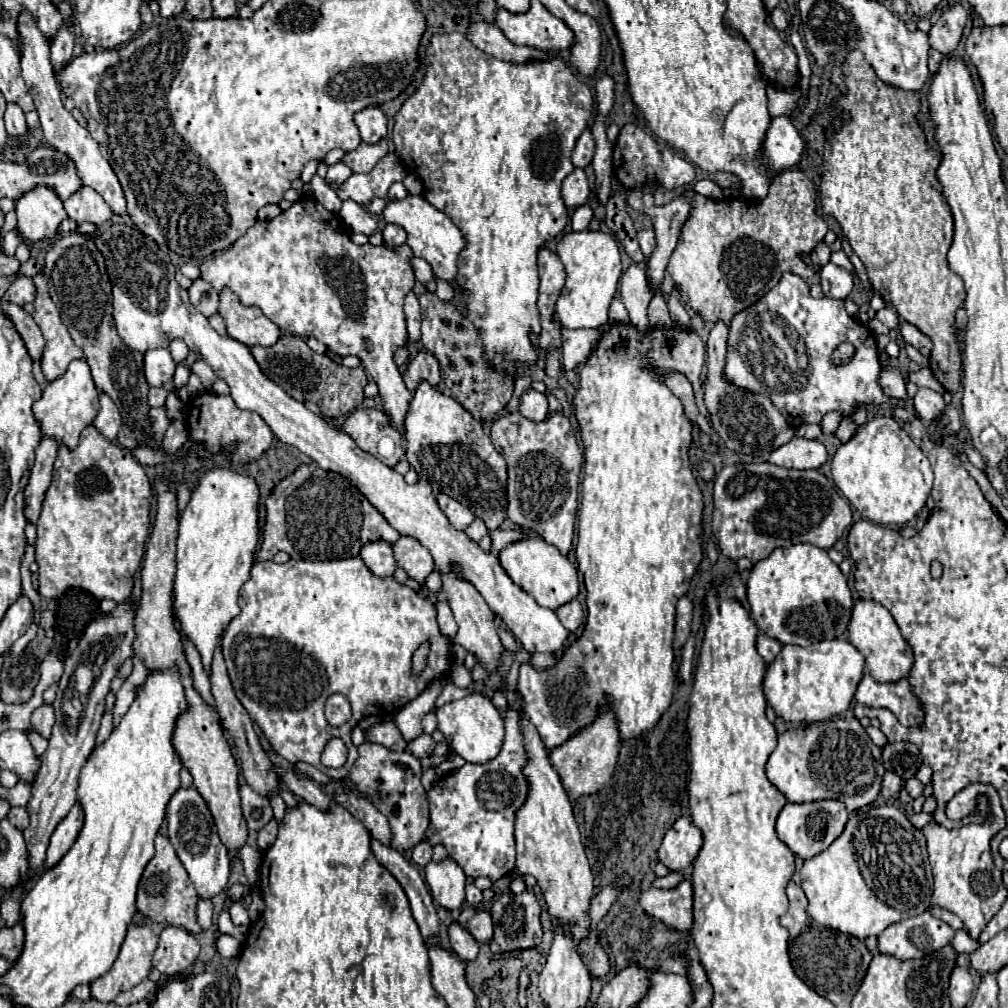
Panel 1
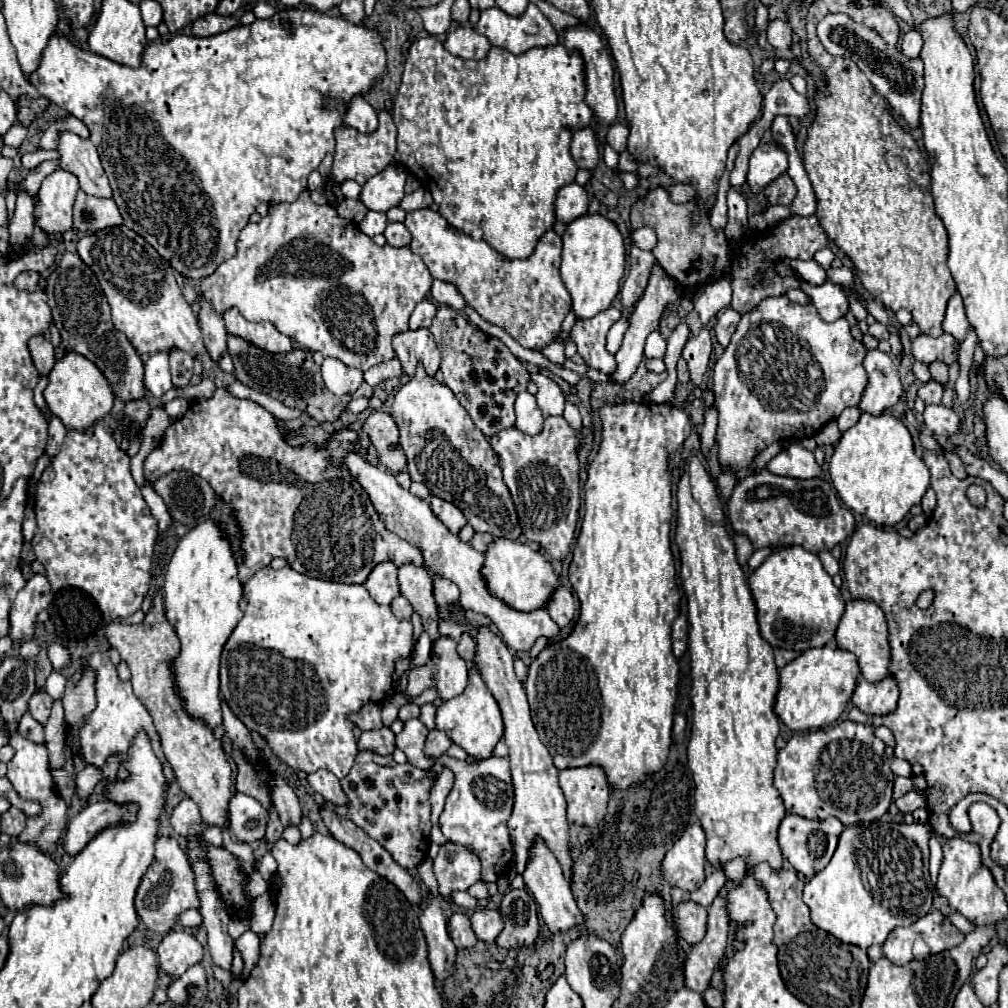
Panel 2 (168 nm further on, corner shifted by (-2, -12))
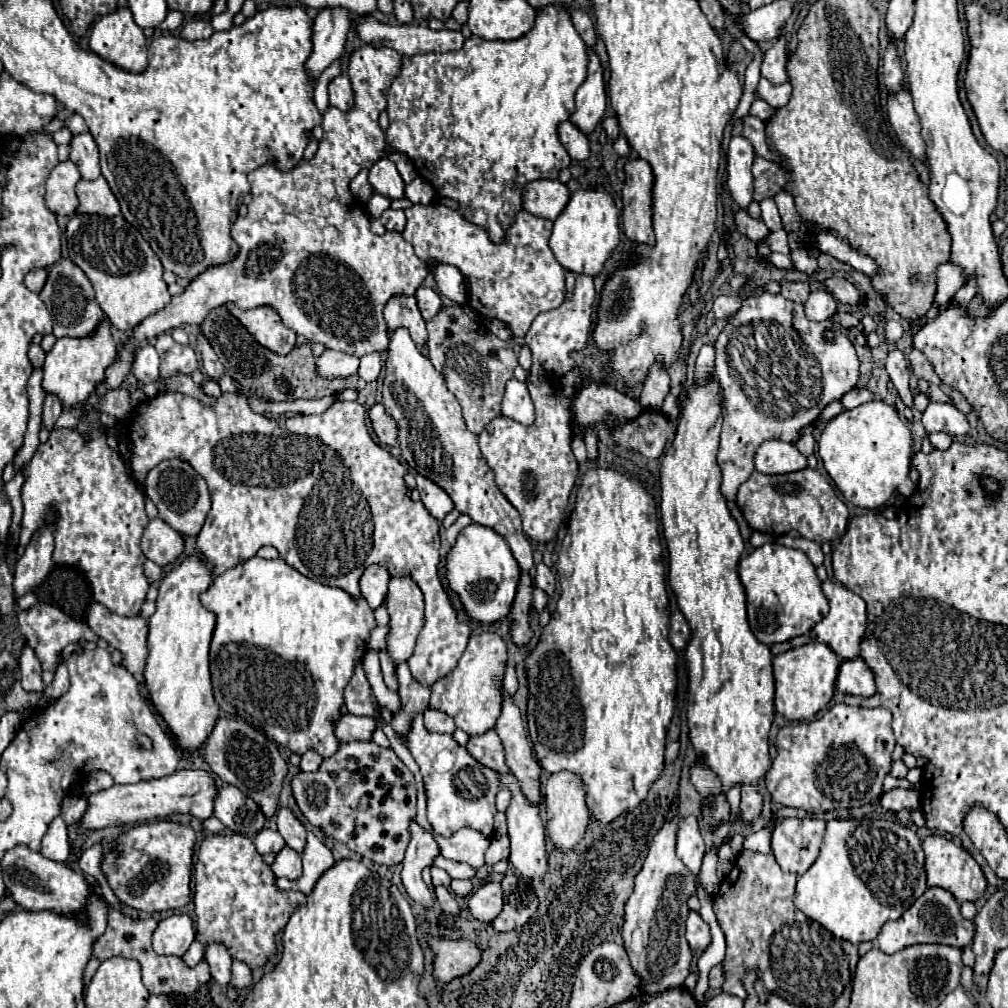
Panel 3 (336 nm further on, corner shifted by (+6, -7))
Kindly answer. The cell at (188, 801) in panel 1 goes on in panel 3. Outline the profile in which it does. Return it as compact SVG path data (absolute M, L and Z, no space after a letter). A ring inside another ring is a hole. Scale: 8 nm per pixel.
M208 945L206 947L206 961L212 971L212 979L220 985L230 985L232 979L232 957L226 953L224 945Z

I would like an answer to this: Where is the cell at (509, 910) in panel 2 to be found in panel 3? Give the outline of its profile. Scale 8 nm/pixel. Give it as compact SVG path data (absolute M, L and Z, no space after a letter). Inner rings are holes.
M506 873L502 879L502 889L504 889L504 909L500 911L500 915L492 921L496 931L512 931L514 927L522 927L530 915L536 913L538 909L538 895L532 889L532 883L516 873Z

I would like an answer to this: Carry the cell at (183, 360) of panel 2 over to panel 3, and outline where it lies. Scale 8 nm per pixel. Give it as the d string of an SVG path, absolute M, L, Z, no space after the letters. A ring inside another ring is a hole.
M178 375L178 377L164 379L164 381L160 383L160 387L164 387L164 389L178 389L180 393L190 395L190 397L202 401L202 405L214 405L214 403L216 403L216 397L206 395L206 393L192 381L190 375Z

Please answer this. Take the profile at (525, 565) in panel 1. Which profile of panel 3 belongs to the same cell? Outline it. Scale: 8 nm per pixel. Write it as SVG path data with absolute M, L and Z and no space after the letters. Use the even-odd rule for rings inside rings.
M478 523L464 527L446 555L448 587L460 597L466 615L478 623L496 623L510 613L518 577L518 563L506 541L494 529Z

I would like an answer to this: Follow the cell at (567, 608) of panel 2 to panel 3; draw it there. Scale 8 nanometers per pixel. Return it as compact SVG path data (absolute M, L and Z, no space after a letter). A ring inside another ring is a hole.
M544 563L536 565L536 577L534 577L534 583L536 583L536 587L544 589L548 595L552 595L552 593L554 593L556 579L554 579L552 571L550 571L550 569L548 569Z

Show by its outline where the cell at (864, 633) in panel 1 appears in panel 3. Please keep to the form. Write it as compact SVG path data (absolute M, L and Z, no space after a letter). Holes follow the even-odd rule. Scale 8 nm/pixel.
M830 579L822 581L822 591L830 603L830 611L828 615L818 621L812 631L816 635L818 641L826 643L840 659L856 659L858 657L858 645L860 645L860 637L866 629L866 603L862 601L862 597L858 597L856 593L852 593L850 589L846 589L840 583L834 583Z

